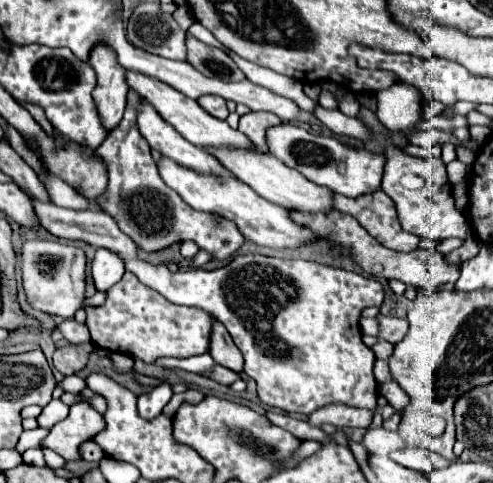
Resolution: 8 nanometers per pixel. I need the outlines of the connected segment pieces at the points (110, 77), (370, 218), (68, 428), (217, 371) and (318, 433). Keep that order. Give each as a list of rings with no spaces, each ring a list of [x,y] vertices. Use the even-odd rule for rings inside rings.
[[[97,45],[91,51],[89,59],[91,67],[97,75],[97,87],[93,89],[93,101],[107,131],[115,129],[123,119],[123,111],[127,105],[127,83],[125,83],[125,69],[119,67],[115,53],[105,47]]]
[[[381,189],[357,199],[337,195],[335,209],[353,215],[383,247],[393,251],[413,251],[419,247],[421,239],[401,229],[395,203]]]
[[[75,403],[69,417],[57,423],[51,433],[41,441],[41,449],[51,449],[65,461],[79,461],[81,443],[93,439],[105,429],[103,415],[87,403]]]
[[[215,365],[215,367],[209,371],[209,377],[211,377],[215,383],[227,385],[227,387],[239,379],[237,373],[233,373],[233,371],[229,371],[227,367],[221,367],[221,365]]]
[[[267,413],[267,419],[283,429],[287,429],[289,433],[293,433],[297,439],[315,439],[319,443],[329,443],[331,439],[327,437],[327,433],[323,433],[319,427],[311,427],[307,421],[301,419],[291,419],[283,413]]]

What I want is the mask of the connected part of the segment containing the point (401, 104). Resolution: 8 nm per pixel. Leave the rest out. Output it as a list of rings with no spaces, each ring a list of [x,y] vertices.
[[[395,83],[377,93],[377,119],[391,131],[405,131],[405,123],[423,121],[423,97],[411,85]]]

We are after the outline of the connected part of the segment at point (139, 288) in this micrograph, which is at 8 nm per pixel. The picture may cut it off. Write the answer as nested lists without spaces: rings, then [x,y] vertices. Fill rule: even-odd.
[[[125,273],[119,283],[107,291],[101,307],[87,307],[87,327],[95,347],[119,351],[145,363],[159,357],[193,357],[209,351],[209,335],[213,319],[195,307],[175,305],[163,295],[145,287],[133,273]]]

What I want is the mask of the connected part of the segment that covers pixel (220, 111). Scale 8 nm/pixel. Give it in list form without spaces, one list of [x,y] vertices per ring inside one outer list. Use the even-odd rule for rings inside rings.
[[[203,95],[203,97],[199,97],[199,105],[209,113],[209,115],[213,115],[213,117],[217,117],[217,119],[227,119],[227,115],[229,115],[229,111],[227,111],[227,107],[225,107],[225,99],[223,97],[217,97],[217,95]]]

